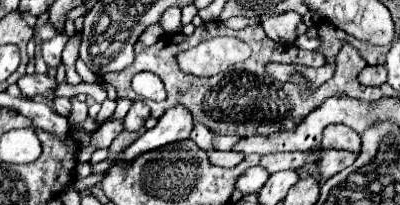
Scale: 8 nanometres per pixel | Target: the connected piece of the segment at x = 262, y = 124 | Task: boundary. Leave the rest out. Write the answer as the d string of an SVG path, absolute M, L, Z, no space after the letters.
M252 24L246 26L244 30L238 30L234 36L242 38L250 48L252 48L252 56L244 62L238 64L236 68L232 68L232 72L222 72L218 76L212 78L198 78L198 76L188 76L184 72L180 72L180 68L176 66L176 54L186 50L196 36L202 36L202 28L196 28L194 36L184 36L184 34L164 34L154 46L142 46L140 42L136 42L134 46L134 62L124 68L122 72L110 72L100 76L100 80L104 84L110 84L116 88L118 98L130 98L130 100L142 100L130 86L130 80L134 74L138 72L152 72L156 76L160 76L160 80L166 86L168 98L164 102L152 102L152 100L144 100L150 108L152 108L152 118L162 118L166 108L172 108L176 104L184 106L192 116L194 116L194 124L204 124L208 126L214 134L232 134L232 136L240 136L240 138L248 138L248 136L268 136L272 132L280 132L280 130L294 130L294 124L298 124L300 120L304 120L312 110L316 110L318 106L322 106L322 102L330 96L350 96L350 98L360 98L364 102L376 102L382 98L382 90L380 88L370 88L370 86L362 86L356 78L358 72L366 66L366 62L362 60L362 56L358 56L358 52L344 44L342 50L338 52L334 64L336 64L336 72L334 76L324 82L314 96L302 100L300 98L300 90L308 87L307 80L302 78L300 74L294 72L288 82L276 82L274 78L270 78L266 74L266 64L270 62L280 62L280 44L272 42L260 24Z

